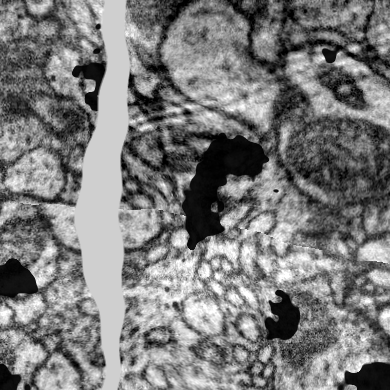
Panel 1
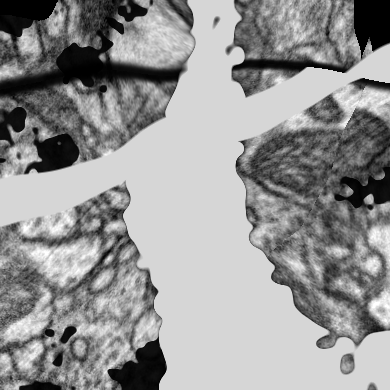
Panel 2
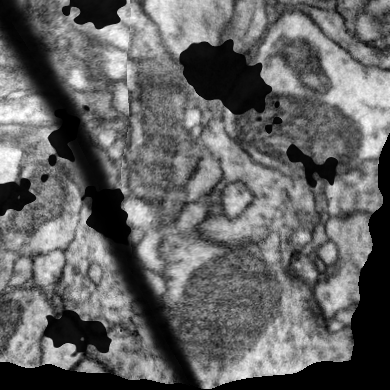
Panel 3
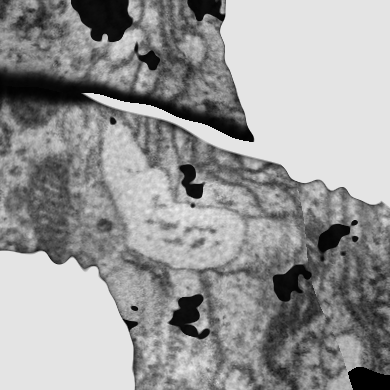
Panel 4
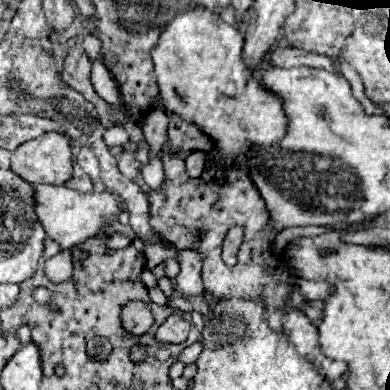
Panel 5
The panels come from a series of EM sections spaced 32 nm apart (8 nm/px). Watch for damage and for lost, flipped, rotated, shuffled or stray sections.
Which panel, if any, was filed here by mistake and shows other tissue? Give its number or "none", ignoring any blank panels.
4

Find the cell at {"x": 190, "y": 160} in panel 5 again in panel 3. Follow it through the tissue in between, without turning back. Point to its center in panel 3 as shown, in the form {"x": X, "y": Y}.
{"x": 193, "y": 117}

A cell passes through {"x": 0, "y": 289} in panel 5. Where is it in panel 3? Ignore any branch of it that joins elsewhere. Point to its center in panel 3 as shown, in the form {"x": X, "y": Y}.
{"x": 48, "y": 270}

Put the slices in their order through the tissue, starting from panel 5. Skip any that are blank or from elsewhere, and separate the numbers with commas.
5, 1, 2, 3

